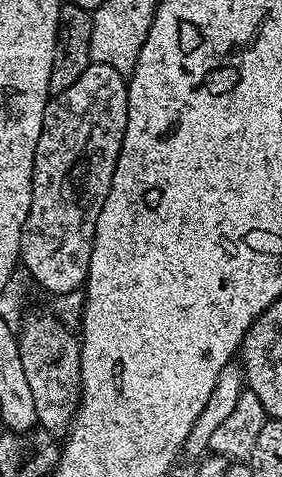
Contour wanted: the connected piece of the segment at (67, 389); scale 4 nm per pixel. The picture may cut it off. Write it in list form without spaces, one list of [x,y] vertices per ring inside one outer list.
[[[25,314],[20,329],[22,373],[30,385],[30,397],[34,397],[37,424],[51,435],[63,436],[75,420],[80,401],[80,340],[48,315]]]

